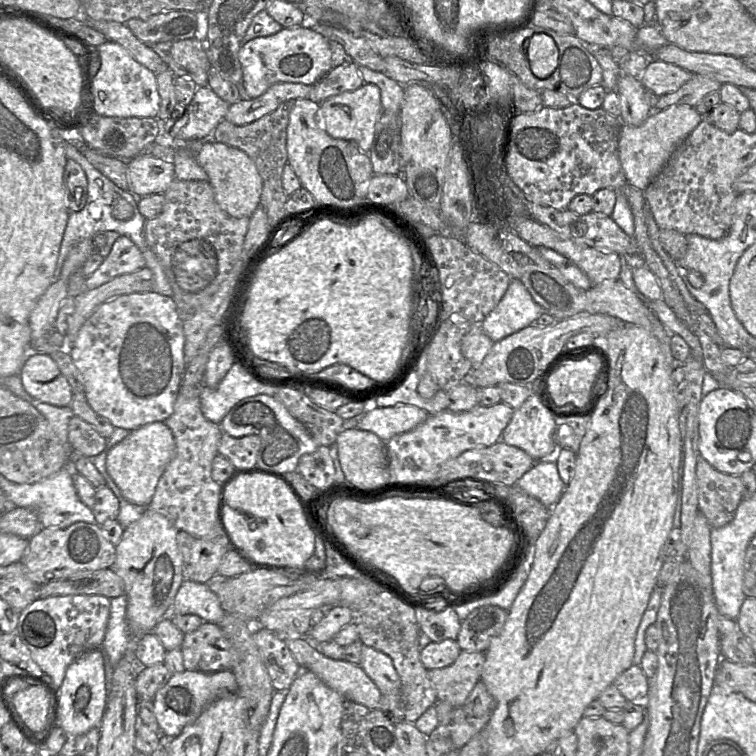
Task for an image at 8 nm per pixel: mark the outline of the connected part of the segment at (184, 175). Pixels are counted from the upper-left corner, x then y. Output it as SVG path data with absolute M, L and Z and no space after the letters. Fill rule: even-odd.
M188 140L174 151L171 162L175 167L175 179L208 181L208 175L196 159L196 151L205 141L207 140Z

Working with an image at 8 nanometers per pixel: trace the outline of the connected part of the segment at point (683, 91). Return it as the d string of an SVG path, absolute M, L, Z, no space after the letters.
M701 74L693 76L678 90L659 97L656 110L663 110L672 105L689 105L694 107L704 96L719 90L721 83Z

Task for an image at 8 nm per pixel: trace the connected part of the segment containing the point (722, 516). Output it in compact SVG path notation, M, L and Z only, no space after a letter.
M701 455L696 464L698 509L711 528L730 523L742 501L741 476L722 473Z

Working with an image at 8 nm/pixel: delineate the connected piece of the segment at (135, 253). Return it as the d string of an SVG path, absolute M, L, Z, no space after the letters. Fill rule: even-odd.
M120 235L101 265L85 279L85 290L95 289L117 276L135 272L144 266L146 262L137 245L129 237Z

